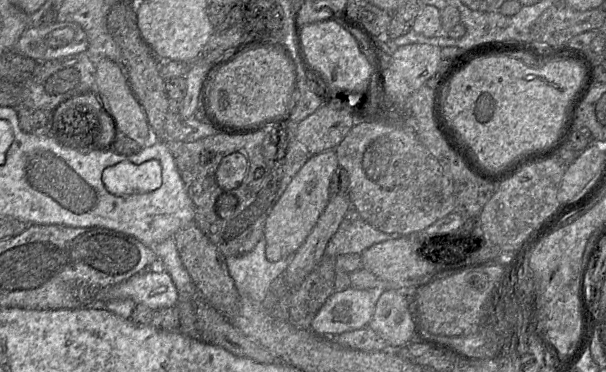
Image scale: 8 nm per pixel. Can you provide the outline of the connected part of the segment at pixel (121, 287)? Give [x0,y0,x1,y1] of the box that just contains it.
[95,272,178,311]

